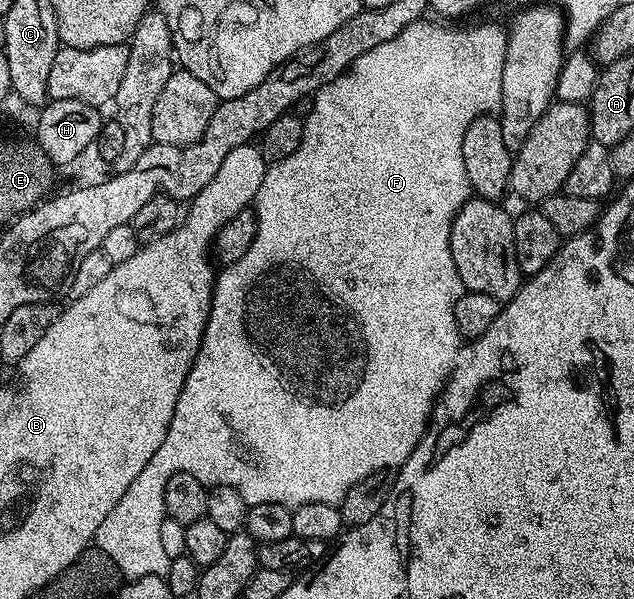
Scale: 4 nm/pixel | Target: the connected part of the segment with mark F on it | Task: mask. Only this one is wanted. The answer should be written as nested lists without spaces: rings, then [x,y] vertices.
[[[421,21],[414,25],[406,25],[406,29],[402,29],[402,33],[398,33],[398,37],[390,37],[390,41],[385,41],[382,45],[370,49],[370,53],[362,53],[362,57],[358,57],[352,62],[348,70],[344,71],[334,81],[330,81],[330,85],[326,85],[323,89],[316,92],[315,95],[311,96],[312,112],[303,116],[302,145],[298,145],[298,149],[294,149],[294,153],[290,153],[290,157],[271,164],[263,172],[260,188],[254,200],[258,233],[254,237],[250,249],[246,249],[246,253],[242,253],[242,257],[238,261],[227,264],[223,268],[224,272],[221,270],[217,274],[216,286],[212,288],[212,308],[206,321],[202,345],[198,349],[196,360],[193,361],[190,373],[186,377],[186,385],[182,385],[182,393],[178,397],[178,405],[174,405],[174,417],[170,421],[170,429],[166,433],[166,441],[162,441],[162,445],[158,445],[158,453],[154,453],[154,457],[150,457],[150,461],[146,461],[146,469],[142,469],[142,473],[138,473],[138,477],[134,477],[134,481],[130,481],[130,489],[126,489],[126,493],[122,493],[122,501],[118,501],[118,505],[114,505],[114,509],[110,509],[110,514],[106,516],[106,521],[102,521],[102,525],[98,525],[98,533],[94,540],[95,546],[99,547],[102,553],[106,553],[106,557],[110,557],[110,561],[114,561],[114,565],[118,565],[121,576],[125,580],[131,581],[141,579],[142,577],[150,577],[151,575],[166,576],[168,573],[170,560],[162,549],[160,530],[162,529],[162,521],[166,518],[164,513],[166,481],[174,473],[190,473],[190,477],[198,477],[198,481],[202,481],[209,488],[217,485],[230,485],[234,489],[238,489],[238,493],[242,493],[242,501],[246,501],[250,505],[273,503],[274,505],[286,505],[293,508],[298,505],[306,505],[307,503],[339,504],[340,500],[346,497],[346,493],[350,493],[350,489],[354,489],[362,482],[371,480],[373,478],[371,475],[376,475],[379,471],[390,470],[389,472],[391,472],[393,469],[398,469],[408,460],[410,453],[414,453],[414,449],[419,445],[420,438],[428,427],[428,420],[432,418],[432,408],[435,407],[436,400],[439,399],[441,391],[444,390],[444,383],[448,380],[452,366],[456,363],[456,353],[462,346],[462,340],[454,321],[454,305],[464,291],[464,286],[458,277],[458,269],[454,269],[454,257],[450,253],[450,229],[452,228],[452,222],[456,216],[456,211],[462,209],[462,205],[470,197],[466,165],[462,165],[462,137],[469,125],[479,115],[495,112],[499,108],[502,101],[502,69],[504,68],[506,49],[508,48],[508,33],[503,26],[500,28],[495,27],[492,23],[484,23],[481,27],[466,27],[462,31],[455,31],[452,27],[439,27],[436,23],[428,22]]]

